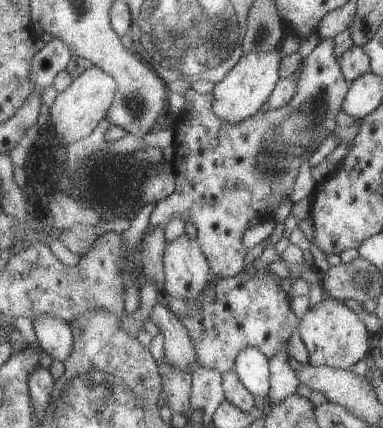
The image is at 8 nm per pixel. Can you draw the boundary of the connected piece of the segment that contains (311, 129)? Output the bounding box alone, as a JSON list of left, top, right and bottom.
[144,38,351,277]

